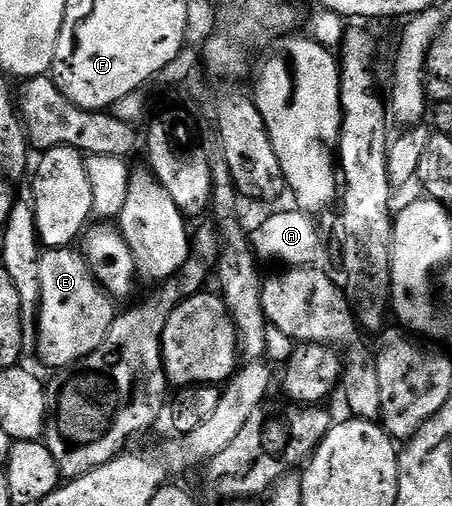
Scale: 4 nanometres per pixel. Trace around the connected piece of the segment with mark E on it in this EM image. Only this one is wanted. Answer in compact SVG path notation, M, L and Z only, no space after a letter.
M76 247L45 248L39 268L41 308L37 312L37 350L41 360L52 370L77 364L107 338L115 315L114 297L97 282L93 269Z

